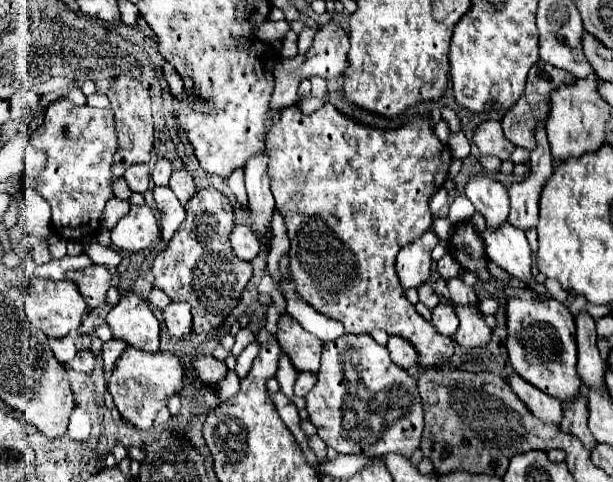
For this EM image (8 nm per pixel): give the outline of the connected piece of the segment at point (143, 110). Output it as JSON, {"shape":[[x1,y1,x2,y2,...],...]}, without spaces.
{"shape":[[119,76,113,86,107,90,107,98,111,102,111,110,115,112,117,124,117,152,113,160,113,176,123,176,123,172,139,162,149,162,153,148,153,120,151,120,151,98,145,86,131,78]]}

